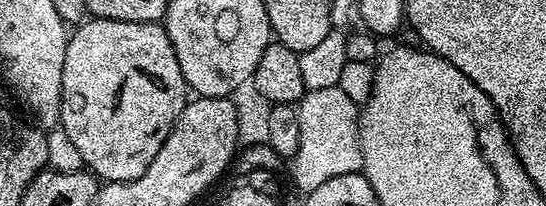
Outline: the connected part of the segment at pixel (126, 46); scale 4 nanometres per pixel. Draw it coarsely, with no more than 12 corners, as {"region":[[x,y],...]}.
{"region":[[162,24],[70,34],[59,125],[104,182],[153,163],[189,100]]}

